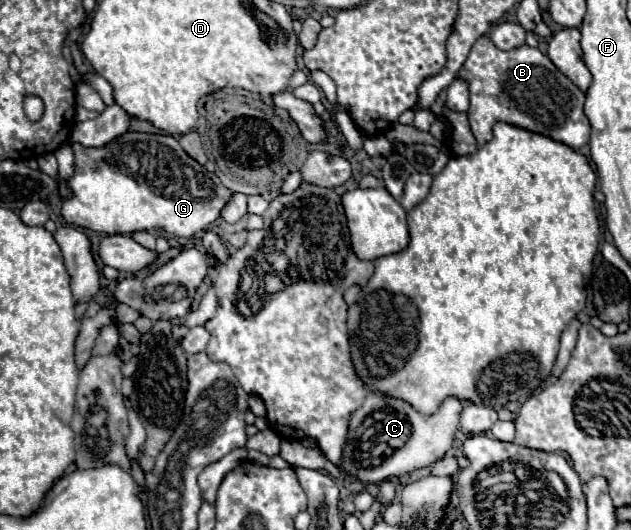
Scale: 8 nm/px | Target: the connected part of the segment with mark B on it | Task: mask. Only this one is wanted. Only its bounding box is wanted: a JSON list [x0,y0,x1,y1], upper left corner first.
[455,36,591,150]

